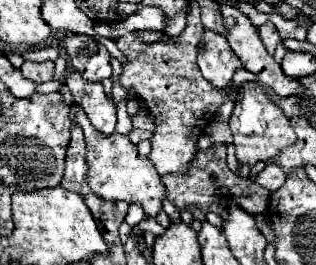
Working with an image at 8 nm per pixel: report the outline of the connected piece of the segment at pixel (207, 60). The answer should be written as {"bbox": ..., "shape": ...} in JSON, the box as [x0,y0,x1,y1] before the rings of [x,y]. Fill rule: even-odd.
{"bbox":[197,30,241,88],"shape":[[[205,30],[203,44],[205,48],[197,56],[203,78],[209,80],[215,88],[225,88],[231,82],[235,70],[241,68],[241,60],[229,48],[227,40],[211,30]]]}

